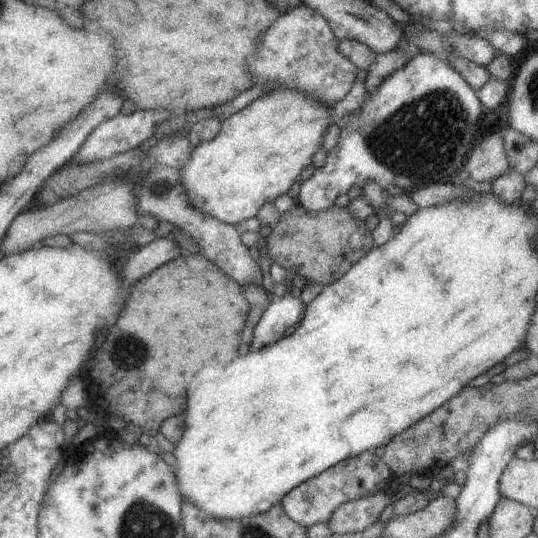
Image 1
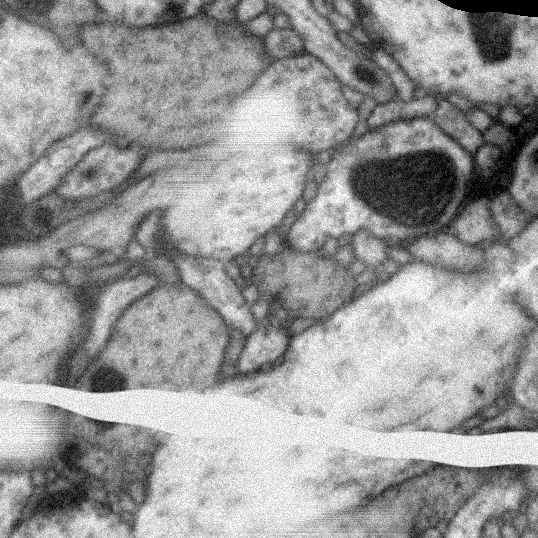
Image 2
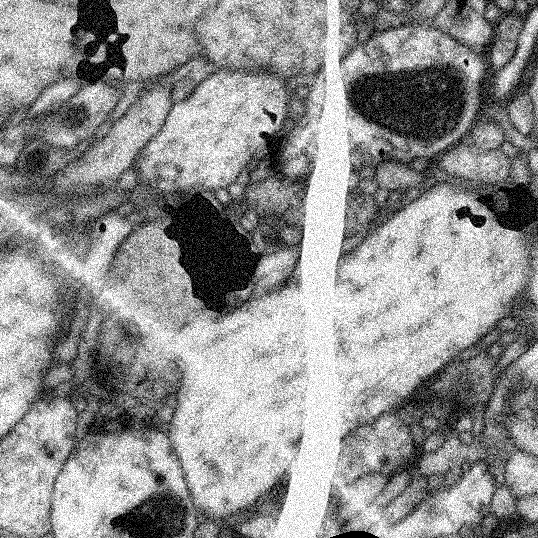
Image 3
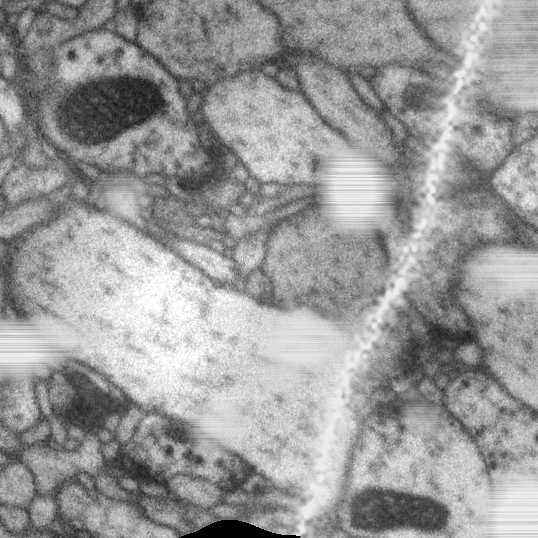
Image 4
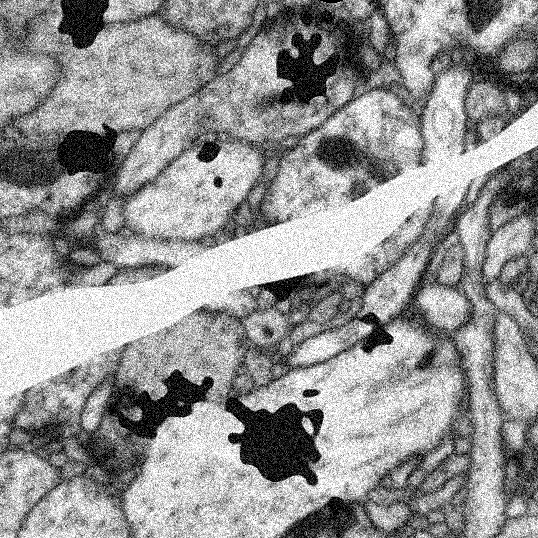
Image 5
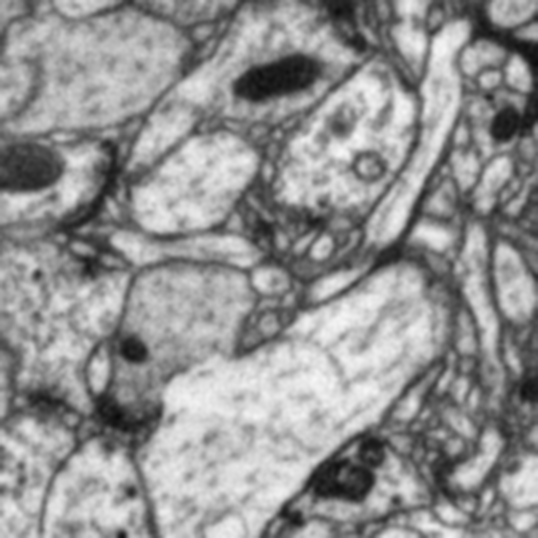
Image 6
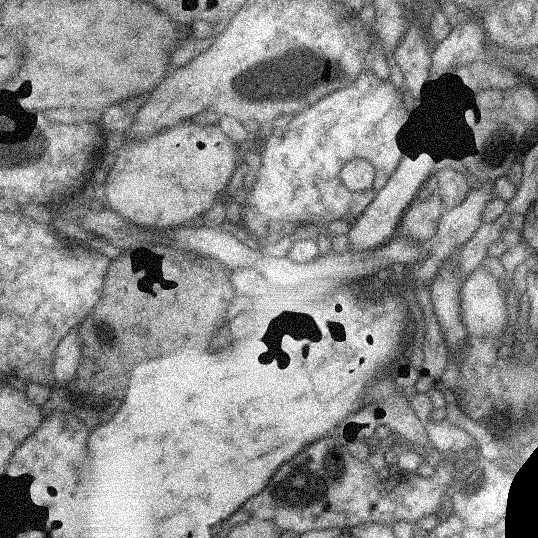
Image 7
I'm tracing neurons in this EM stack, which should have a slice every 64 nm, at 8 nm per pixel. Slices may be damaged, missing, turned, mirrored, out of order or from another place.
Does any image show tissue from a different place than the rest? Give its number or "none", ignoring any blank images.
none

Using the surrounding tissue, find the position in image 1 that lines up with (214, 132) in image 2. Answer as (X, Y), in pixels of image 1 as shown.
(215, 92)

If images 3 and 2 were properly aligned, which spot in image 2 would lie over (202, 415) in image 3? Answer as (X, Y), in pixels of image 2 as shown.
(159, 505)

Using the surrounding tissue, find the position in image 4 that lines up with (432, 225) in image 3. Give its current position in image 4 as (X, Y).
(88, 232)

